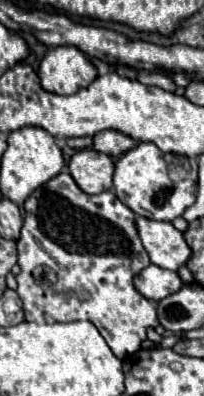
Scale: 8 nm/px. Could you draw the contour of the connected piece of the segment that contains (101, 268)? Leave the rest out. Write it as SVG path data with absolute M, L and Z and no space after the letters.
M67 171L41 185L25 201L25 223L17 241L21 267L21 273L17 275L17 295L23 301L25 321L67 323L87 319L103 335L115 357L125 359L137 353L141 349L141 343L147 339L147 329L155 329L159 321L157 301L143 297L133 285L135 275L151 263L141 243L135 219L137 215L129 207L125 207L115 197L115 193L103 191L99 195L87 195L77 187Z

